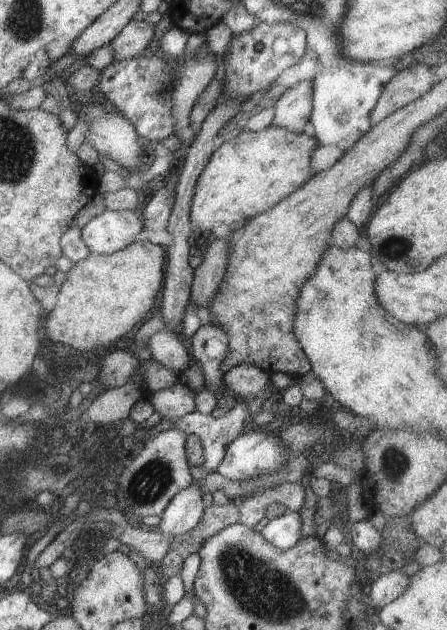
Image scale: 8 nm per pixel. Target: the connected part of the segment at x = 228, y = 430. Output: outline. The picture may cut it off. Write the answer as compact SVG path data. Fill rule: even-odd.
M247 398L238 400L234 408L222 418L214 419L211 415L203 416L198 412L190 412L179 418L168 419L173 422L172 428L184 432L185 436L194 434L200 438L203 458L200 468L208 472L204 478L215 472L220 460L224 458L228 444L245 431L248 401Z

